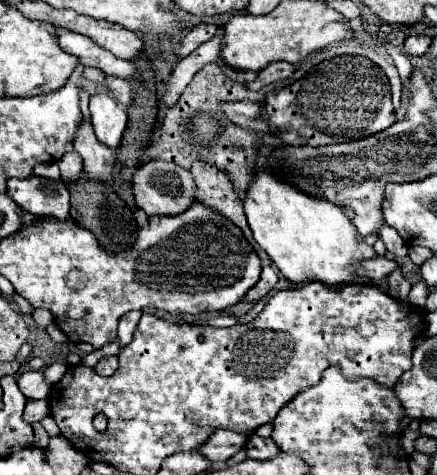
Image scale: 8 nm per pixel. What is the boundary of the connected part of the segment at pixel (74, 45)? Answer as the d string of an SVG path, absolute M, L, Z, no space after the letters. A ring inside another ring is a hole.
M57 28L57 36L59 36L59 46L77 56L77 60L85 66L93 66L93 68L99 68L101 72L105 72L107 76L113 74L113 76L121 76L121 78L127 78L127 76L135 76L135 70L133 70L133 64L129 60L121 60L117 56L113 56L109 50L101 48L99 44L91 42L87 36L81 36L81 34L73 34L69 30L61 30Z

